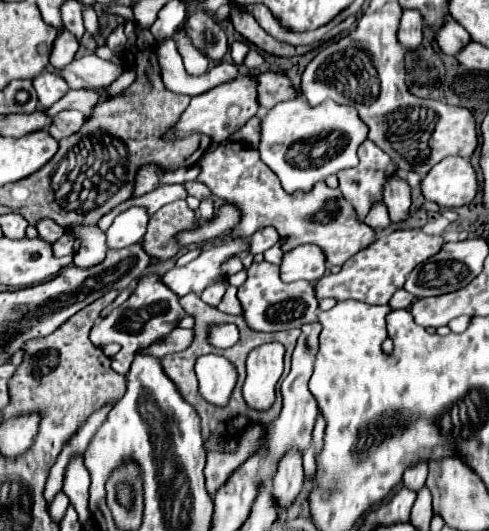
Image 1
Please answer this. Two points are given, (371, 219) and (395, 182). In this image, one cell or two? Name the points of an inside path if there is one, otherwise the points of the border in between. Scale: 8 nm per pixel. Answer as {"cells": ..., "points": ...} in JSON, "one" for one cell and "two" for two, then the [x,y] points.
{"cells":"two","points":[[383,200],[384,204],[386,204],[387,206],[391,221]]}

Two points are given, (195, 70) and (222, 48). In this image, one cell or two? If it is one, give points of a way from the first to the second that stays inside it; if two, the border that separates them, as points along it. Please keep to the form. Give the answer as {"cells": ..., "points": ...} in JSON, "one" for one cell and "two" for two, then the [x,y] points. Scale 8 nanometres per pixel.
{"cells":"two","points":[[187,19],[185,33],[192,39],[196,48],[201,50],[210,61]]}

